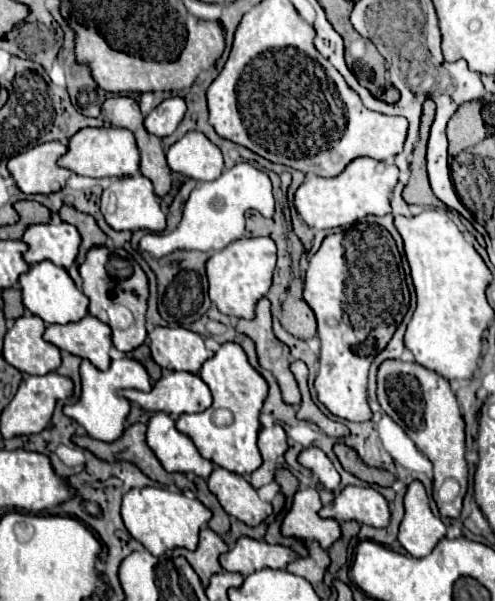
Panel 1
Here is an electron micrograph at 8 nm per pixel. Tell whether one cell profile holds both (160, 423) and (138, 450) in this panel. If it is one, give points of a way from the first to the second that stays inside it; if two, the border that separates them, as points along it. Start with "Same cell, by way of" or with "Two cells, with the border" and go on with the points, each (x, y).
Two cells, with the border (146, 424), (146, 441), (149, 445), (149, 448), (155, 453), (157, 460), (161, 462), (163, 468), (165, 468), (167, 472), (176, 473), (178, 475)

